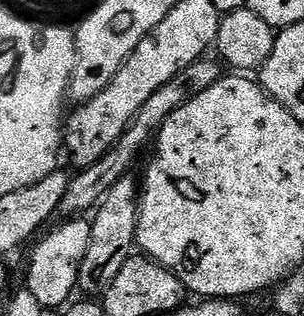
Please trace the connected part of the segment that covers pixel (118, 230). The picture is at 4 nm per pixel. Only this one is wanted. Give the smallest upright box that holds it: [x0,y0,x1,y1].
[76,174,139,295]

